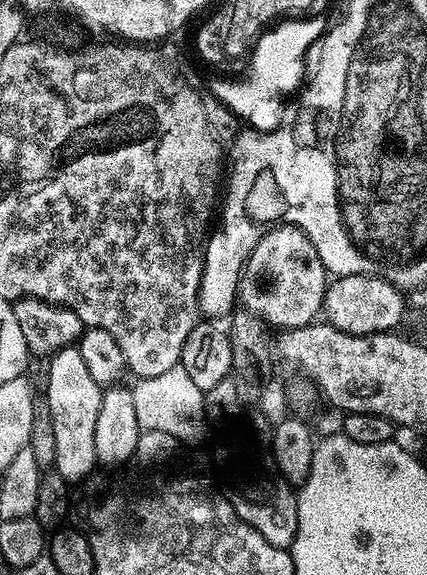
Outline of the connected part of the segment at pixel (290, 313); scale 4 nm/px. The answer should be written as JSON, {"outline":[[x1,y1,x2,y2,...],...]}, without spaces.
{"outline":[[272,226,248,254,240,281,239,299,243,307,260,316,279,330,303,328,321,315,324,289,330,283,329,273,318,258,318,250,302,229,295,226]]}

